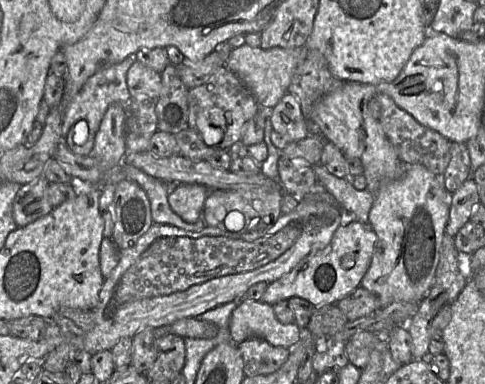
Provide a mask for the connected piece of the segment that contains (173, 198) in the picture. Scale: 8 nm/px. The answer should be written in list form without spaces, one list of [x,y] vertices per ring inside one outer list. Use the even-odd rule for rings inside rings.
[[[176,184],[177,186],[169,192],[168,195],[168,202],[171,209],[179,215],[185,222],[193,223],[196,222],[200,217],[202,217],[202,211],[204,207],[205,200],[208,196],[209,190],[215,189],[208,189],[204,185],[201,184]]]

